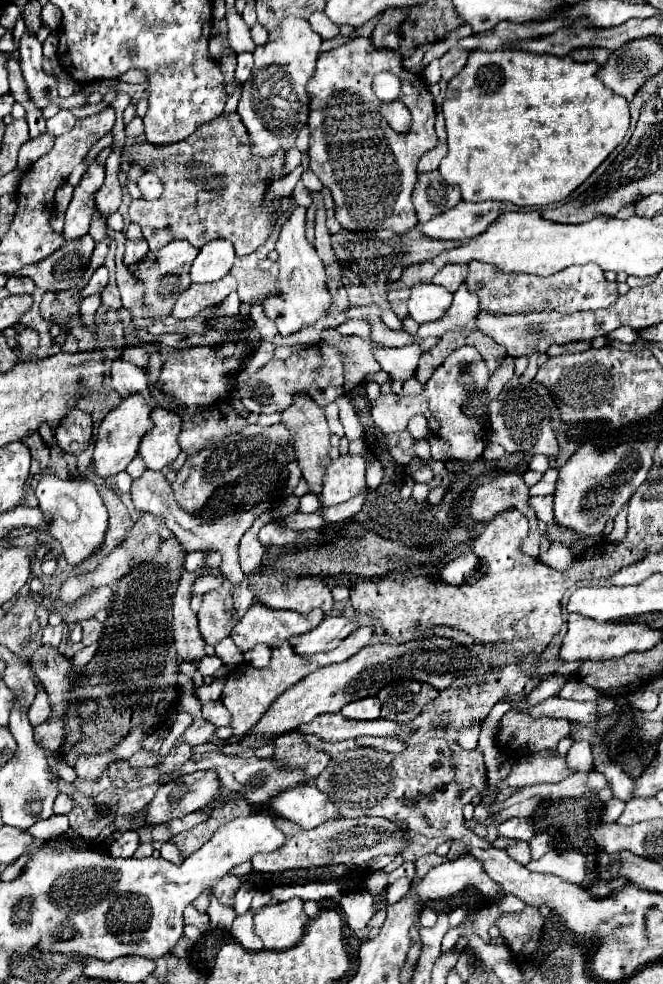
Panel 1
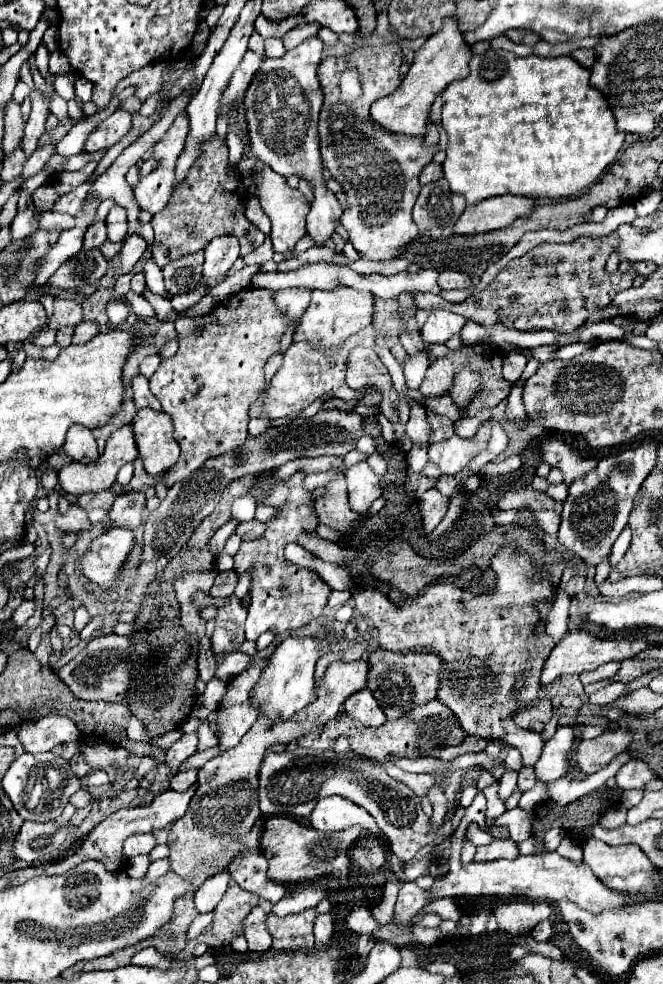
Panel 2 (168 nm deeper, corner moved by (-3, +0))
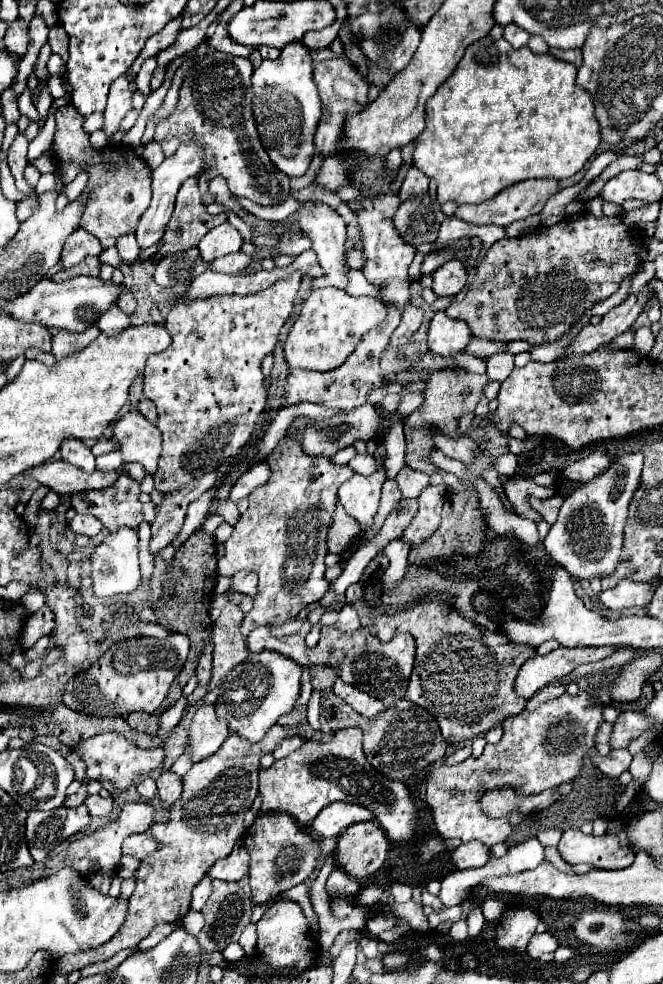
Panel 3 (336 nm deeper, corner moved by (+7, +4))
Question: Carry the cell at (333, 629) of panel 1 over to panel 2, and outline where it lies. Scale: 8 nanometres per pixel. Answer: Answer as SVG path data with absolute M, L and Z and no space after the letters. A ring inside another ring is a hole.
M324 635L320 639L310 639L310 637L288 637L280 643L280 647L270 655L268 663L262 669L262 675L252 687L252 705L260 707L260 715L268 719L270 725L274 725L276 715L286 721L290 719L296 711L304 709L316 699L316 683L314 683L314 665L320 657L320 645L328 641L334 643L334 635Z

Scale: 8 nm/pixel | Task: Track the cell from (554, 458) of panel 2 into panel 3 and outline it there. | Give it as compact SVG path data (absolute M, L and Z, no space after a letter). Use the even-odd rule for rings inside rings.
M592 453L570 465L564 465L560 473L570 481L586 481L586 479L592 479L592 475L598 475L600 471L604 471L606 465L610 465L610 459L604 453Z

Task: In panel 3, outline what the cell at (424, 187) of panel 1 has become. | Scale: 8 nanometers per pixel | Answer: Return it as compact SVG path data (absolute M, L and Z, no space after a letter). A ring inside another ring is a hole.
M428 191L424 195L408 197L394 215L394 225L406 243L420 245L420 243L434 243L444 221L444 213L436 197Z

